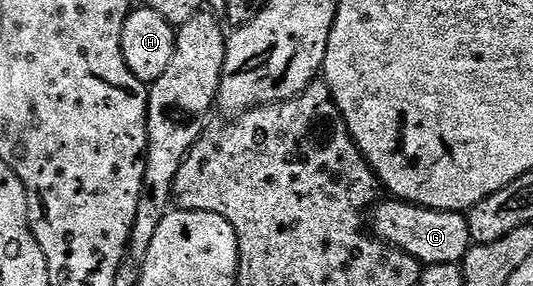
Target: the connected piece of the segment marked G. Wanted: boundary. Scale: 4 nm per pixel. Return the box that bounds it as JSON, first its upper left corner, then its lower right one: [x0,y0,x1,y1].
[369,200,471,267]

